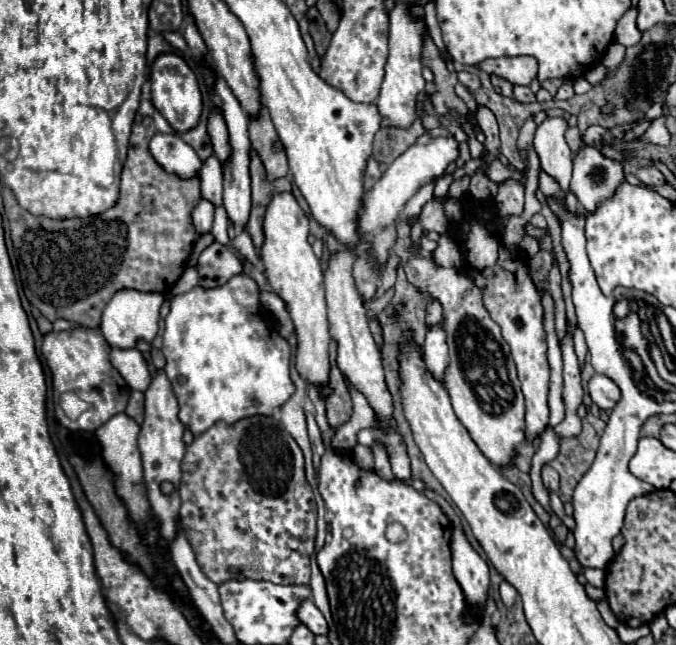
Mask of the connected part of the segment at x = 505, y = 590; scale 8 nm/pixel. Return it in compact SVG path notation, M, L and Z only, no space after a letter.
M503 581L499 591L501 591L501 599L503 599L503 605L505 605L505 607L511 607L511 605L515 603L515 599L517 599L517 591L515 591L515 587L511 587L507 581Z

